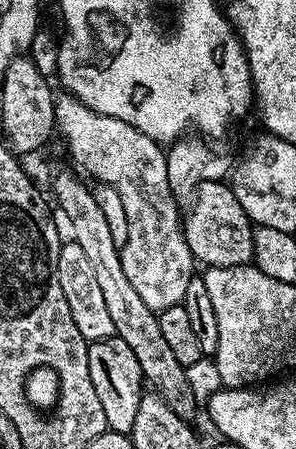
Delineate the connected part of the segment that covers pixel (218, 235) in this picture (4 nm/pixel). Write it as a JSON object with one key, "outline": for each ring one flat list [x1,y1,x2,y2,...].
{"outline":[[226,181,202,182,193,195,191,211,182,219,183,235,196,263,204,267,245,266,254,259,253,223]]}

